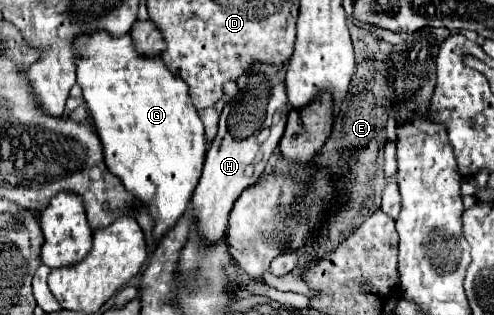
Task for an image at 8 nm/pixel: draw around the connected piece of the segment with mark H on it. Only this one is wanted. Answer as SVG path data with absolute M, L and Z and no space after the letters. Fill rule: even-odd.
M275 78L275 88L277 90L273 90L273 94L269 96L269 102L267 102L267 108L265 108L265 118L263 118L261 126L251 136L235 138L227 130L227 124L221 122L219 132L217 132L215 140L211 142L211 148L207 150L207 158L205 158L205 164L203 164L203 174L201 174L199 184L193 192L193 210L197 214L197 226L201 226L201 234L205 234L205 238L213 238L213 242L217 238L225 236L227 220L229 220L229 214L231 214L231 208L233 208L235 200L241 196L243 190L247 190L249 186L255 186L255 182L259 182L273 150L277 148L277 144L283 136L285 102L287 102L283 80ZM277 110L281 112L281 118L275 124Z

